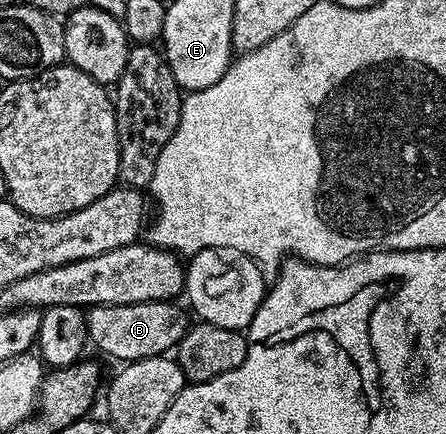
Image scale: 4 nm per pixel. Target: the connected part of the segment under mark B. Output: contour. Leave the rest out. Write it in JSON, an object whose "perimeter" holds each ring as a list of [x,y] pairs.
{"perimeter":[[[172,301],[144,302],[143,304],[123,304],[122,306],[91,306],[88,307],[85,323],[89,333],[88,341],[93,342],[109,358],[118,358],[118,363],[134,362],[160,354],[168,355],[180,342],[185,331],[189,329],[190,319],[185,319],[183,311]]]}

